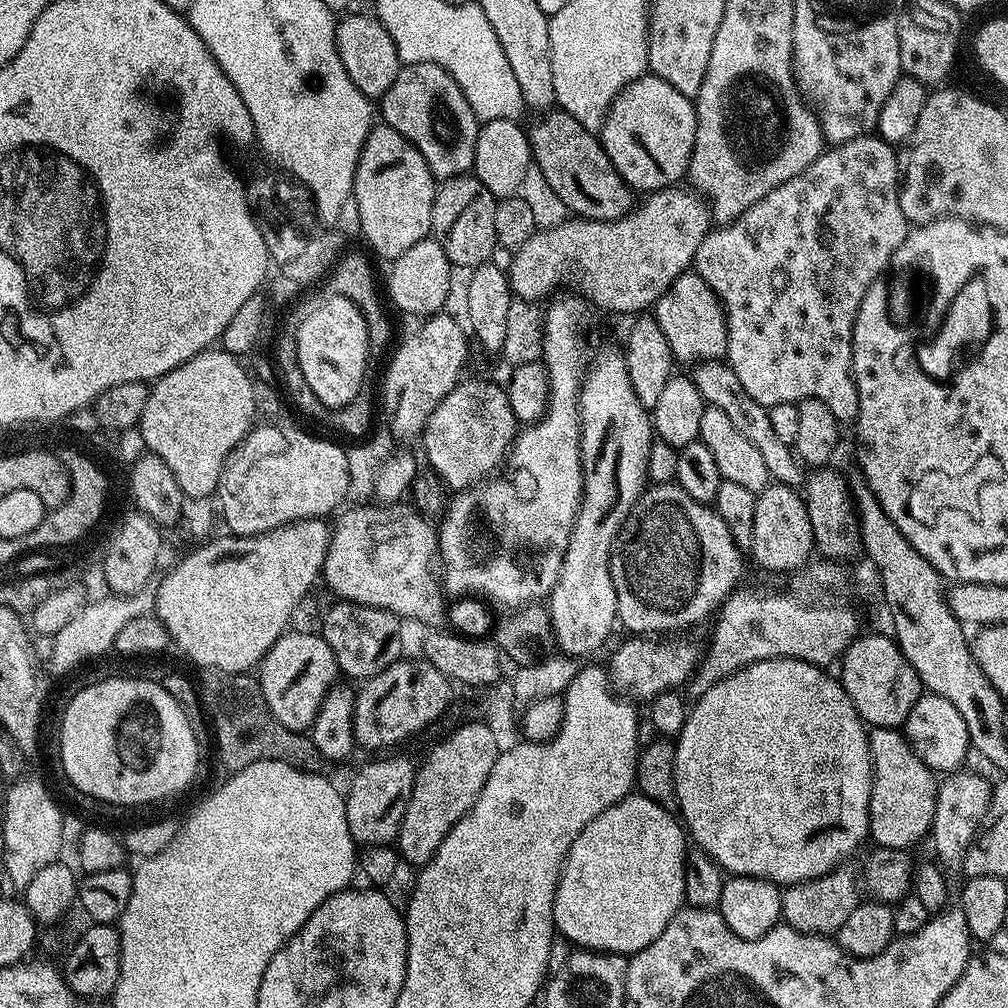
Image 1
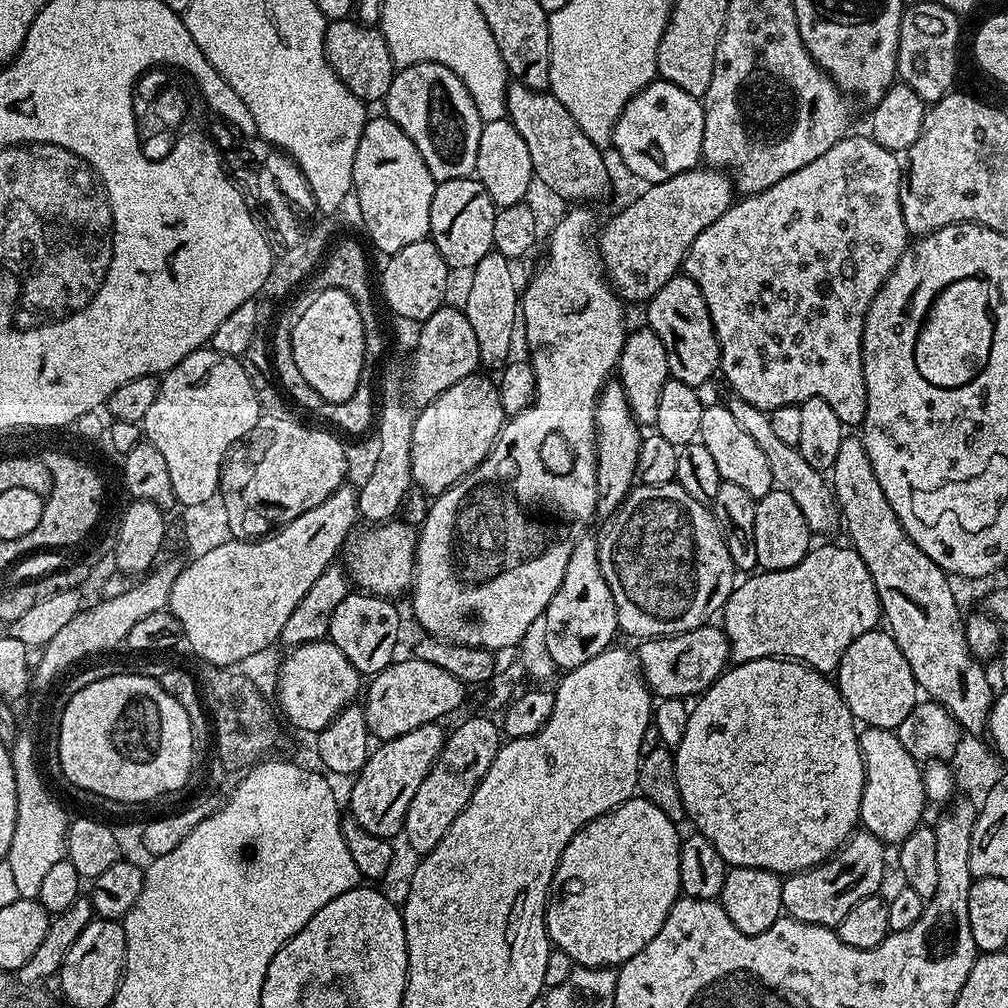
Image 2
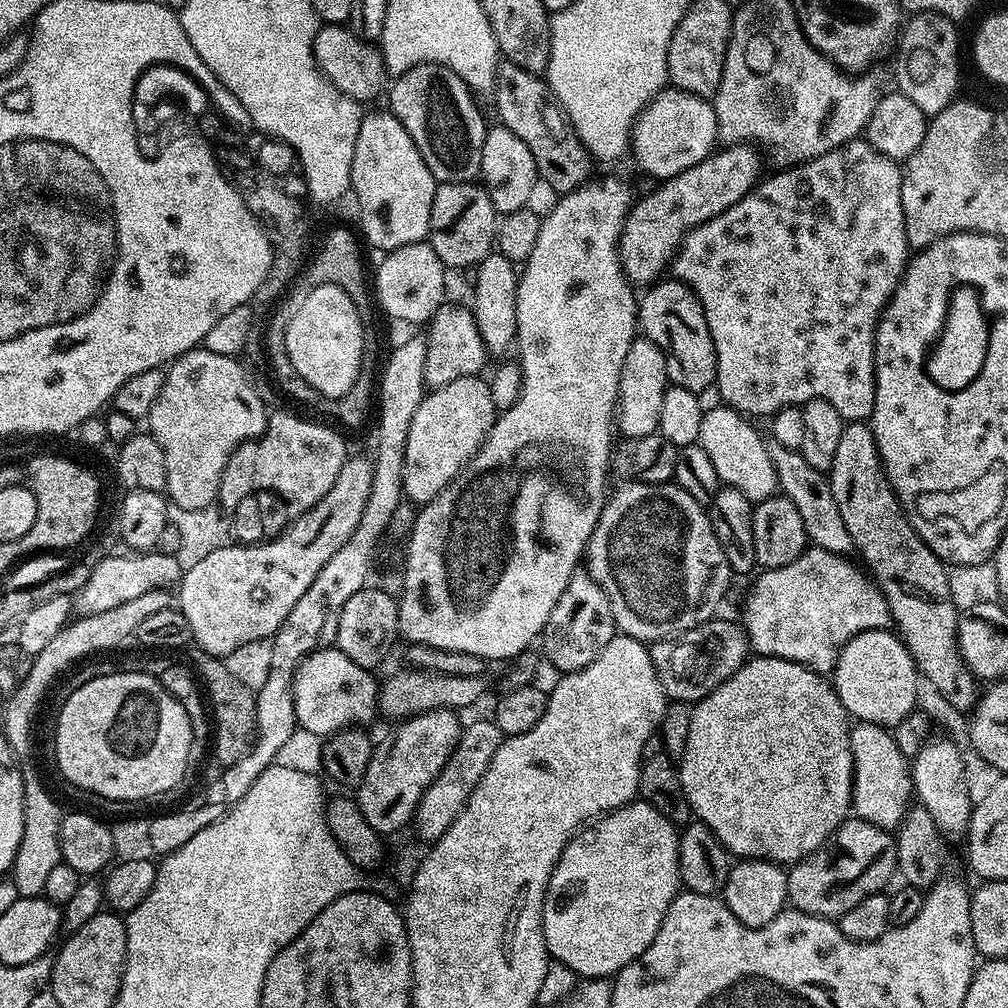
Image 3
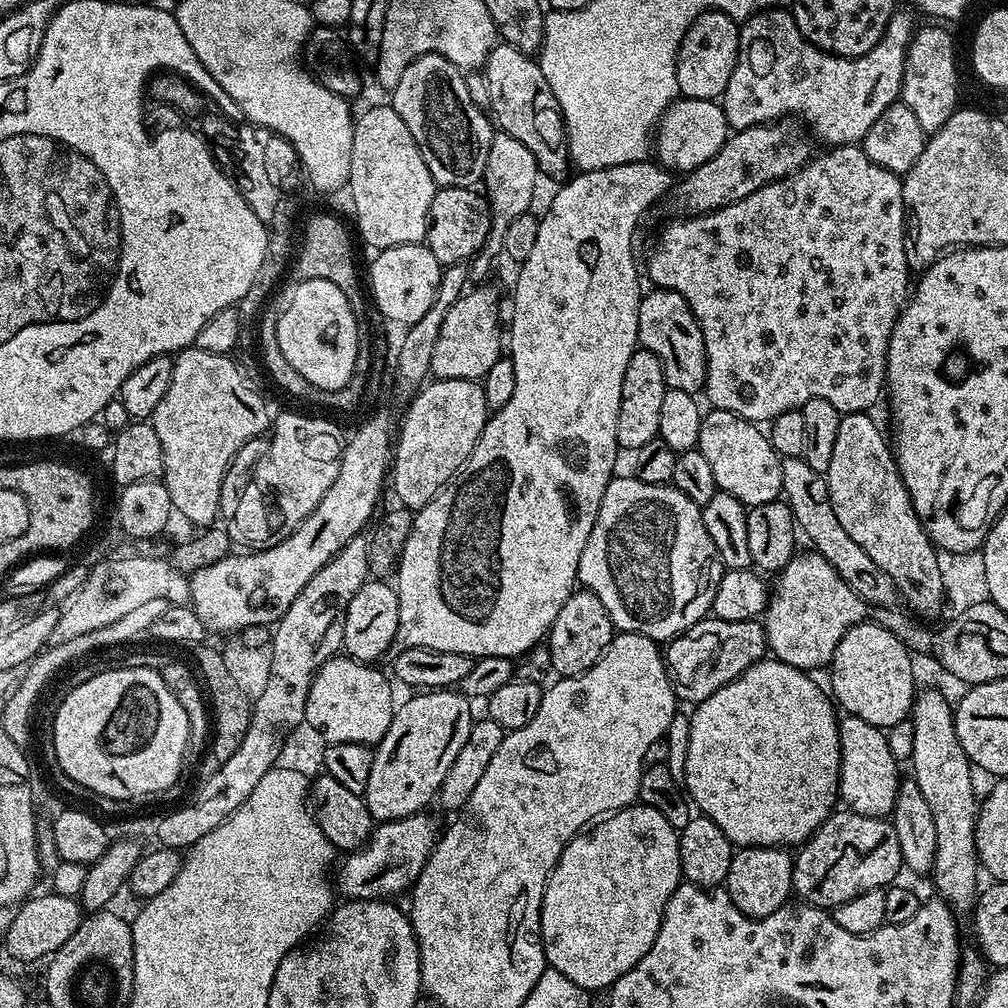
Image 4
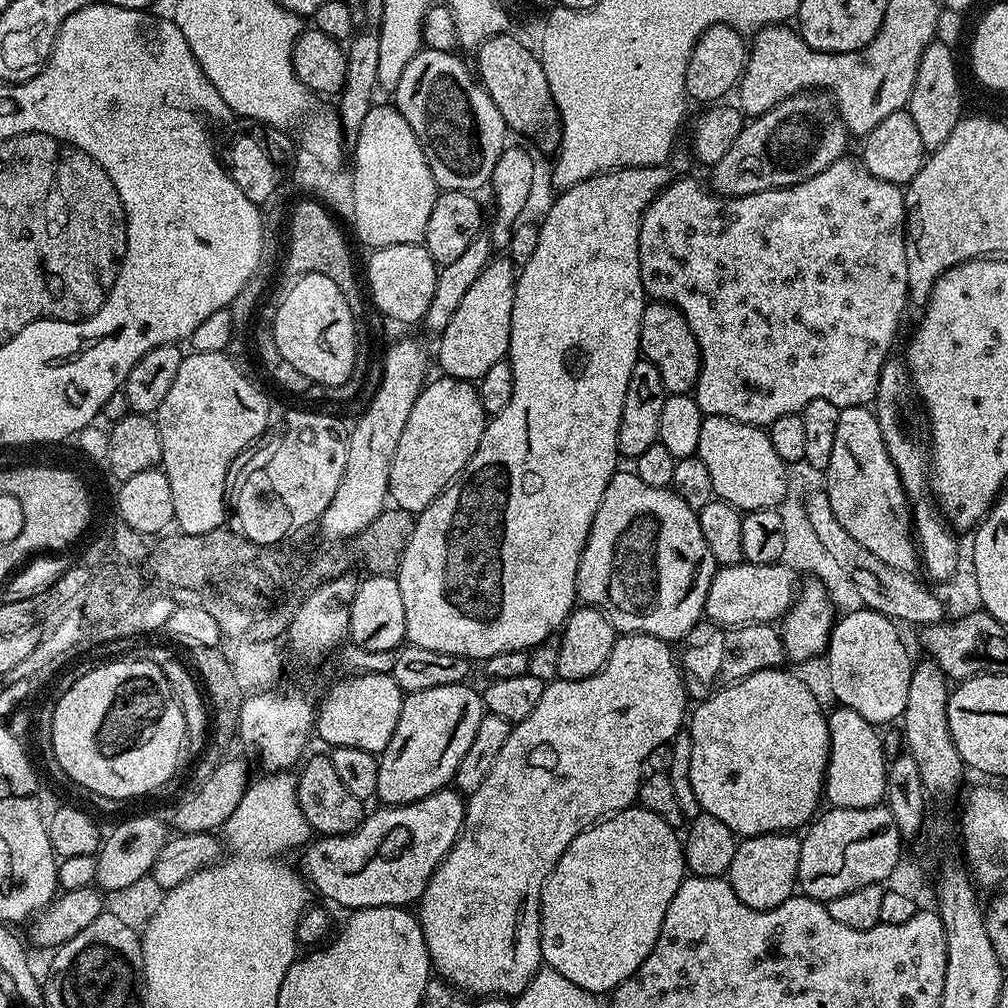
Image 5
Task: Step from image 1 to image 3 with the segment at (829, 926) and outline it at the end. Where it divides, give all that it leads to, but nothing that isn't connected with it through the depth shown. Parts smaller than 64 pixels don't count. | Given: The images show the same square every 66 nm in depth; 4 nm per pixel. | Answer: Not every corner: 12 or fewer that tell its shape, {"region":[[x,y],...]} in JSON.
{"region":[[859,818],[787,869],[788,904],[839,918],[897,875],[896,838]]}

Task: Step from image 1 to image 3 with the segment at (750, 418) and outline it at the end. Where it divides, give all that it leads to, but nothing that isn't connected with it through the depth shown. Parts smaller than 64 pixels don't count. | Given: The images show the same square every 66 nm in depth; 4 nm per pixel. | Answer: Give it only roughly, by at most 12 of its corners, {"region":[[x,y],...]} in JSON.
{"region":[[767,441],[779,491],[809,541],[853,551],[827,475],[799,451]]}

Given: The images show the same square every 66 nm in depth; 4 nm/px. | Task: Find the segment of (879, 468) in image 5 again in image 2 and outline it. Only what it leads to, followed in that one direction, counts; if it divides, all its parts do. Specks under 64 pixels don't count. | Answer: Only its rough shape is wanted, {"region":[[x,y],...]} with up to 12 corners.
{"region":[[859,435],[830,469],[917,689],[965,733],[994,691],[949,573],[882,494]]}

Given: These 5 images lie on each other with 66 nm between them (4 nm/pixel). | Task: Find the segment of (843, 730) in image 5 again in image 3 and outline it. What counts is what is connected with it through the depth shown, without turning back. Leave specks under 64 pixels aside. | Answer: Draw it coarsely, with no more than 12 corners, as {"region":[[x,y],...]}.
{"region":[[853,723],[852,812],[899,828],[909,757],[881,724]]}

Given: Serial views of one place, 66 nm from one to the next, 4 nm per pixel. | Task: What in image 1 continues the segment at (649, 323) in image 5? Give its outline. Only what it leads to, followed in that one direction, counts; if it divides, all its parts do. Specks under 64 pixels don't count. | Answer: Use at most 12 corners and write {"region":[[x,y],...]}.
{"region":[[694,270],[654,315],[677,365],[728,355],[720,300]]}

